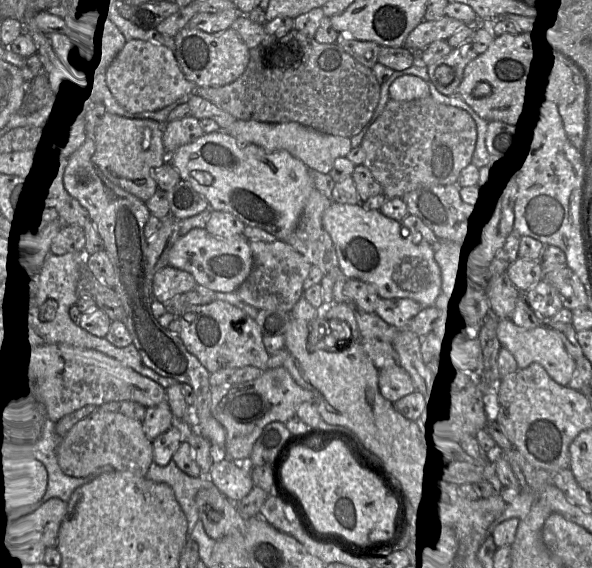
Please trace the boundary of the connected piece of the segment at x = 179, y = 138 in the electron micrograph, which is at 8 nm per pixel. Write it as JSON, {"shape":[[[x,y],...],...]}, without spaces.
{"shape":[[[188,115],[163,124],[163,144],[167,157],[180,146],[192,143],[205,134],[199,121]]]}

